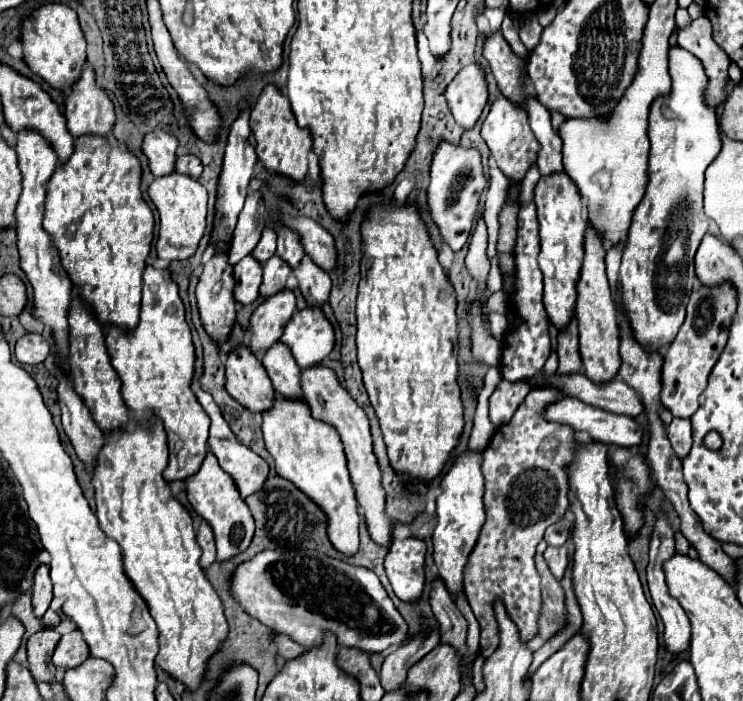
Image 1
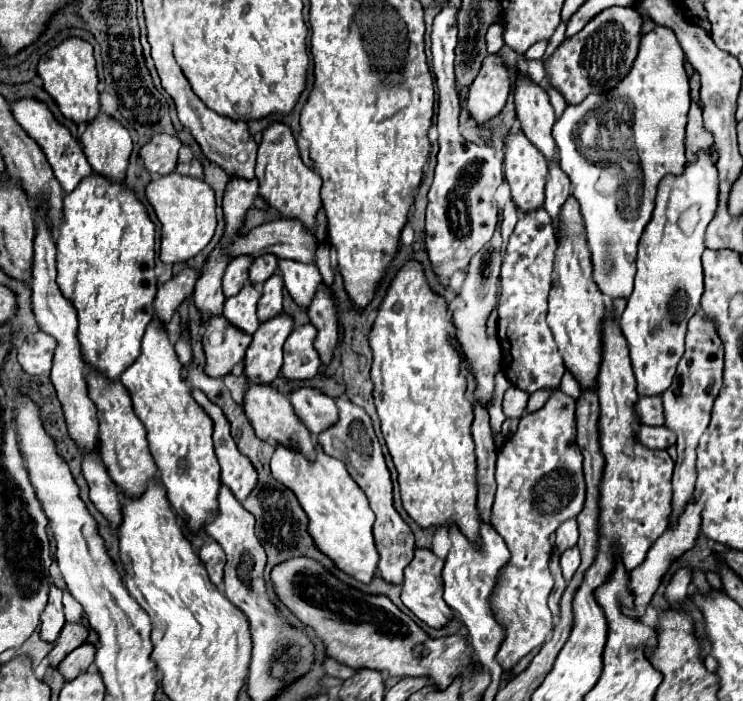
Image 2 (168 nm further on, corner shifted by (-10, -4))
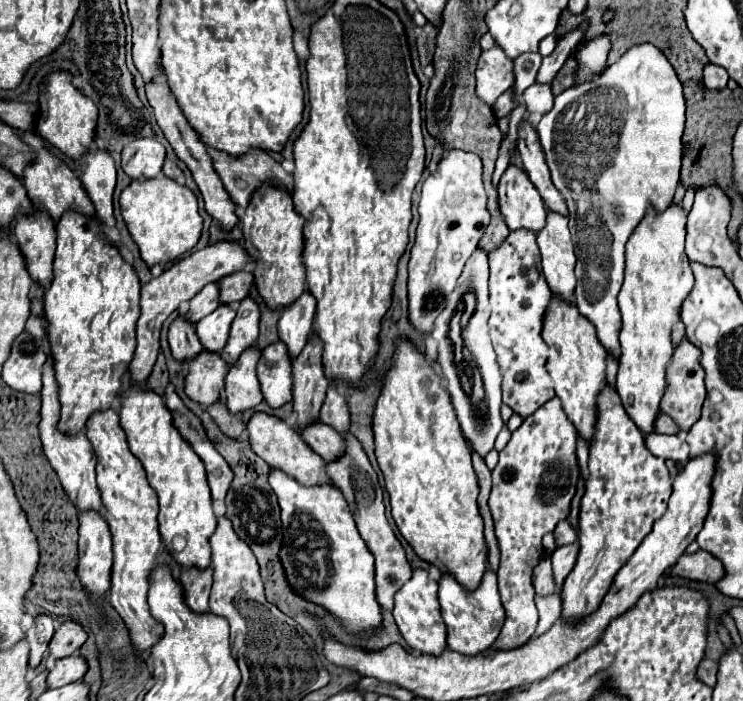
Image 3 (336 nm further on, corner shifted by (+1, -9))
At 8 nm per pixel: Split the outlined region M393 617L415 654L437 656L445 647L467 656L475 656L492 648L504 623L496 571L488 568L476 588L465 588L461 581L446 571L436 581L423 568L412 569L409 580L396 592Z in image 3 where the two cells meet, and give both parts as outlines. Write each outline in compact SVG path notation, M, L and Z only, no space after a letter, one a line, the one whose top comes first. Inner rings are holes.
M423 568L412 569L409 580L396 592L392 609L393 617L407 642L415 654L437 656L447 647L447 627L440 613L438 597L438 581L428 576Z
M488 568L476 588L465 588L461 581L446 571L438 581L438 597L441 617L447 627L447 647L467 656L475 656L492 648L504 623L496 571Z

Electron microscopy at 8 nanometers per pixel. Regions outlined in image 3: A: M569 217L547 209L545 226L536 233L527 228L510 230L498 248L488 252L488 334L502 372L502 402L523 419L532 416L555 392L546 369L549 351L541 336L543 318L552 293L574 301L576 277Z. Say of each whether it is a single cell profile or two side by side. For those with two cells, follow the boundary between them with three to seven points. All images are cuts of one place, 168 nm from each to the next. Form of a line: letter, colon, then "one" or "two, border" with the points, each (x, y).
A: two, border (536, 233), (535, 238), (540, 253), (541, 268), (551, 293)

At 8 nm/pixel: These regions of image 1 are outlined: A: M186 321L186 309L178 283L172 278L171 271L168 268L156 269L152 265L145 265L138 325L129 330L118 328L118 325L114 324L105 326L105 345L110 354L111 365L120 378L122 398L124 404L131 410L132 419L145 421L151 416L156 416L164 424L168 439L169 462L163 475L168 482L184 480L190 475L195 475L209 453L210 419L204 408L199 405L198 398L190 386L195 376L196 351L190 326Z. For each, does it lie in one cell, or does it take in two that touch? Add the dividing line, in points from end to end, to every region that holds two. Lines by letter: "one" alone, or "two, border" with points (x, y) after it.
A: one

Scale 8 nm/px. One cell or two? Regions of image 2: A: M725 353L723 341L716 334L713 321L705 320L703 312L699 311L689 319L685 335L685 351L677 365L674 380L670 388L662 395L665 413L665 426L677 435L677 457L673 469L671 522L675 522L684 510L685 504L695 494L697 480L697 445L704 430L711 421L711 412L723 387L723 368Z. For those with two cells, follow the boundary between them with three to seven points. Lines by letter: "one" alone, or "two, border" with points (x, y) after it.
A: one

